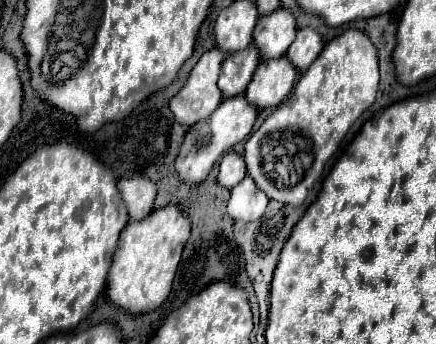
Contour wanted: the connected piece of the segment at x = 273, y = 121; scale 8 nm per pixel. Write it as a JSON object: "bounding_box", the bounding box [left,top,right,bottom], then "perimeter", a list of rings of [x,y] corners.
{"bounding_box":[243,29,379,207],"perimeter":[[[349,29],[331,39],[323,47],[323,55],[319,55],[319,59],[315,59],[315,63],[297,81],[293,97],[289,97],[289,105],[279,105],[263,121],[263,125],[247,139],[243,155],[247,163],[247,175],[257,183],[261,191],[267,193],[269,199],[299,207],[313,189],[315,181],[323,175],[327,159],[339,149],[343,137],[347,135],[355,119],[359,119],[361,113],[375,103],[377,83],[379,83],[377,49],[363,31]]]}

